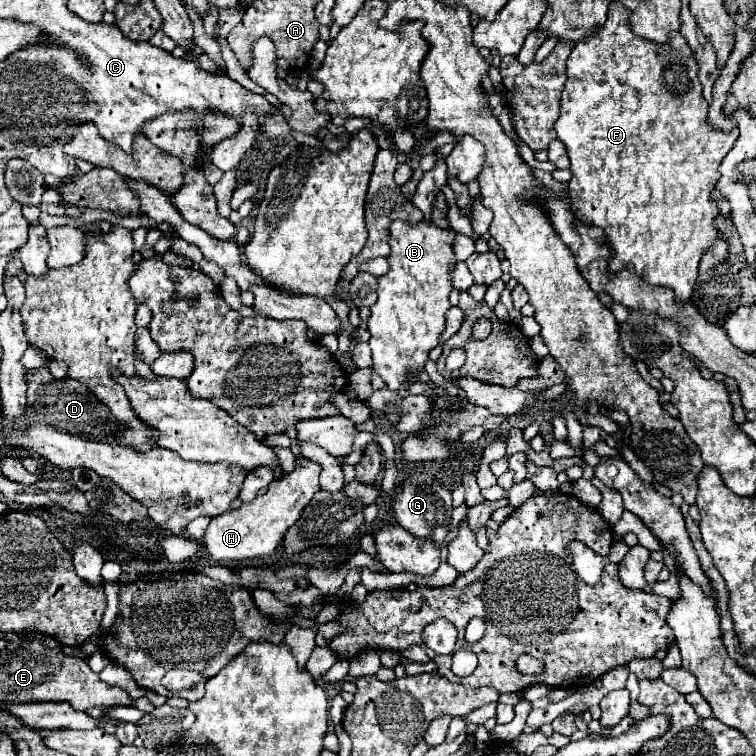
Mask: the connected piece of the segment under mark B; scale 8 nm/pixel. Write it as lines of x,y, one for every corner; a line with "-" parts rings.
392,221
388,233
390,233
390,241
388,241
390,269
382,277
378,277
378,289
376,289
378,301
370,309
372,315
368,319
368,331
372,335
368,345
372,349
374,371
386,381
388,389
398,389
406,381
410,369
422,369
426,365
430,349
438,345
438,337
444,331
446,311
450,309
448,295
452,291
450,271
456,265
456,257
452,251
452,241
456,233
452,229
440,229
430,221
420,221
416,225
408,225
404,221

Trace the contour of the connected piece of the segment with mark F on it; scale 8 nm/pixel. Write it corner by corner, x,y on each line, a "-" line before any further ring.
614,1
608,7
606,23
600,29
594,29
594,33
590,37
586,37
586,41
578,41
578,45
574,45
574,49
568,57
568,65
566,65
566,85
564,85
562,101
560,101
560,117
556,121
558,139
566,145
568,157
570,157
572,179
568,183
568,189
570,189
572,211
584,225
600,227
606,233
610,249
614,249
614,257
610,259
612,273
616,273
618,269
624,269
624,267
628,267
628,263
632,263
634,271
640,273
646,279
646,283
674,289
678,303
684,303
690,299
690,293
692,293
696,277
698,277
700,257
718,237
718,231
714,229
714,217
718,215
718,207
712,201
710,193
720,179
718,167
720,167
722,159
734,147
734,141
738,139
736,127
732,131
722,131
722,129
710,127
706,119
708,119
708,101
704,99
702,85
698,81
698,63
694,59
694,51
690,49
688,41
680,33
670,33
666,43
654,43
654,41
636,37
628,23
628,9
622,3

